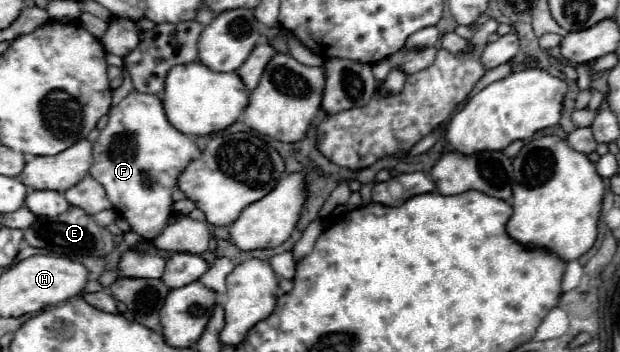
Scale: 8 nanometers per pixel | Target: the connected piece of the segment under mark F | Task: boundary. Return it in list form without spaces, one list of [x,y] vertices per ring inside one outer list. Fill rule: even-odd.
[[[130,91],[118,105],[110,109],[108,125],[100,131],[100,137],[94,143],[94,165],[90,175],[104,187],[112,207],[124,217],[132,231],[154,243],[154,239],[164,231],[168,217],[172,215],[172,191],[178,185],[178,175],[188,167],[190,161],[200,157],[200,149],[192,137],[180,133],[164,113],[164,105],[160,97],[152,97],[148,93]]]

